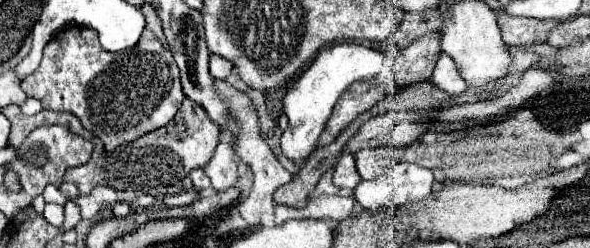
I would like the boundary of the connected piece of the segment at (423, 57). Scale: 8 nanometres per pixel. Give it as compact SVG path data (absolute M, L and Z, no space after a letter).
M430 32L414 40L408 48L400 50L392 64L392 82L396 86L408 86L414 82L426 82L432 76L440 54L440 34Z

